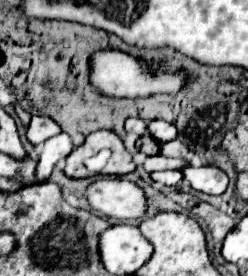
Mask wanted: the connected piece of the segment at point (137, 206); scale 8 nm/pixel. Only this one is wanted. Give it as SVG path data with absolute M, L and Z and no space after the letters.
M104 177L92 183L86 191L94 211L114 219L142 219L146 213L146 195L136 183L120 177Z

